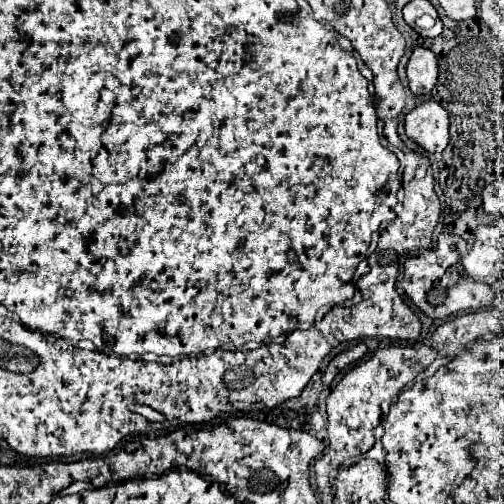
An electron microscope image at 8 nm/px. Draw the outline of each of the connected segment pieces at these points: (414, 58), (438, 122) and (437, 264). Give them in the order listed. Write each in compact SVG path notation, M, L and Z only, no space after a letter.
M416 47L406 65L408 85L414 95L426 95L432 91L438 79L438 59L426 47Z
M436 101L416 105L404 119L406 135L430 153L440 153L448 145L448 113Z
M440 233L430 249L420 251L418 255L406 259L404 263L404 279L402 279L402 289L404 293L412 299L412 303L428 317L432 319L444 319L448 315L454 315L464 309L480 309L488 307L494 299L494 289L488 283L478 283L478 281L468 281L460 277L456 263L460 255L466 253L466 241L460 235L454 233Z

